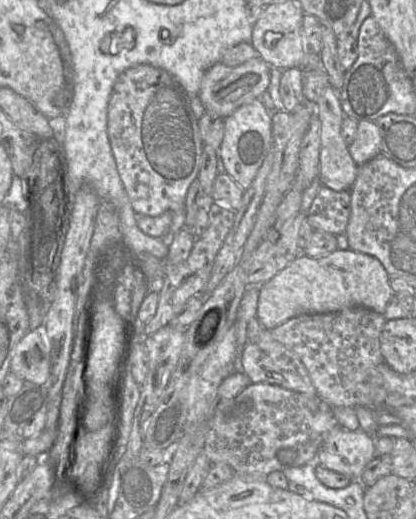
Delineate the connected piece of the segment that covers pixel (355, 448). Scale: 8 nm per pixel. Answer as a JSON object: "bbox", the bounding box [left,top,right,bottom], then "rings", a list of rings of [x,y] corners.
{"bbox":[317,427,375,480],"rings":[[[337,427],[330,432],[317,458],[320,466],[345,475],[351,480],[358,480],[366,465],[375,456],[375,437],[362,429],[350,431]]]}

